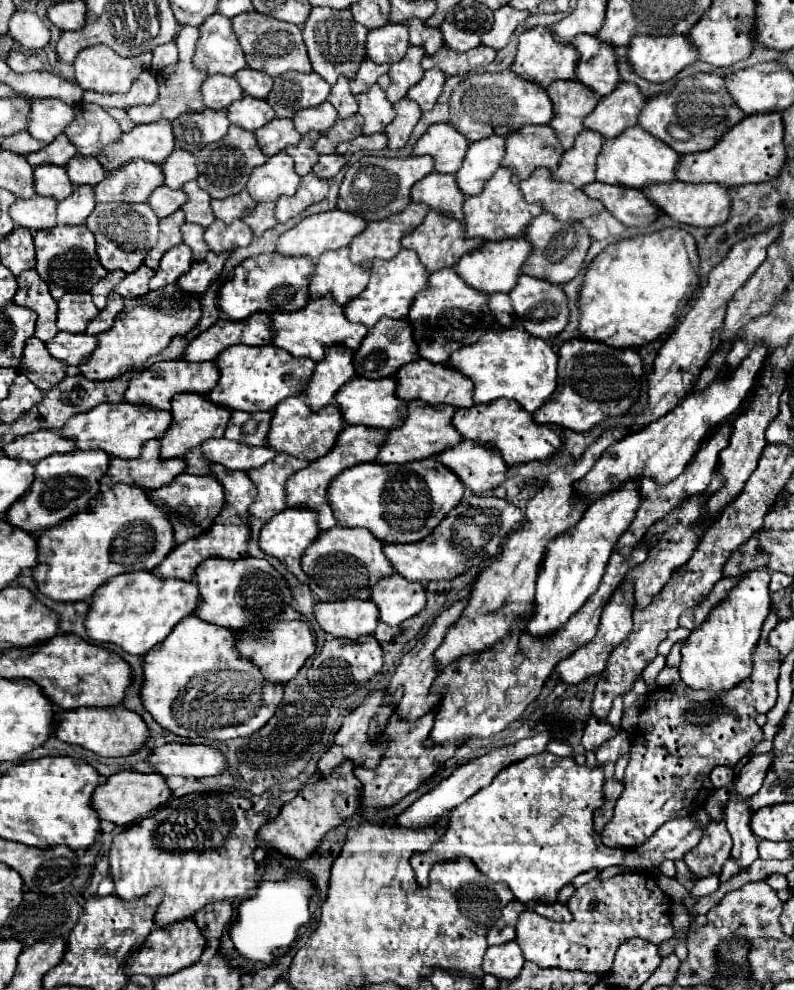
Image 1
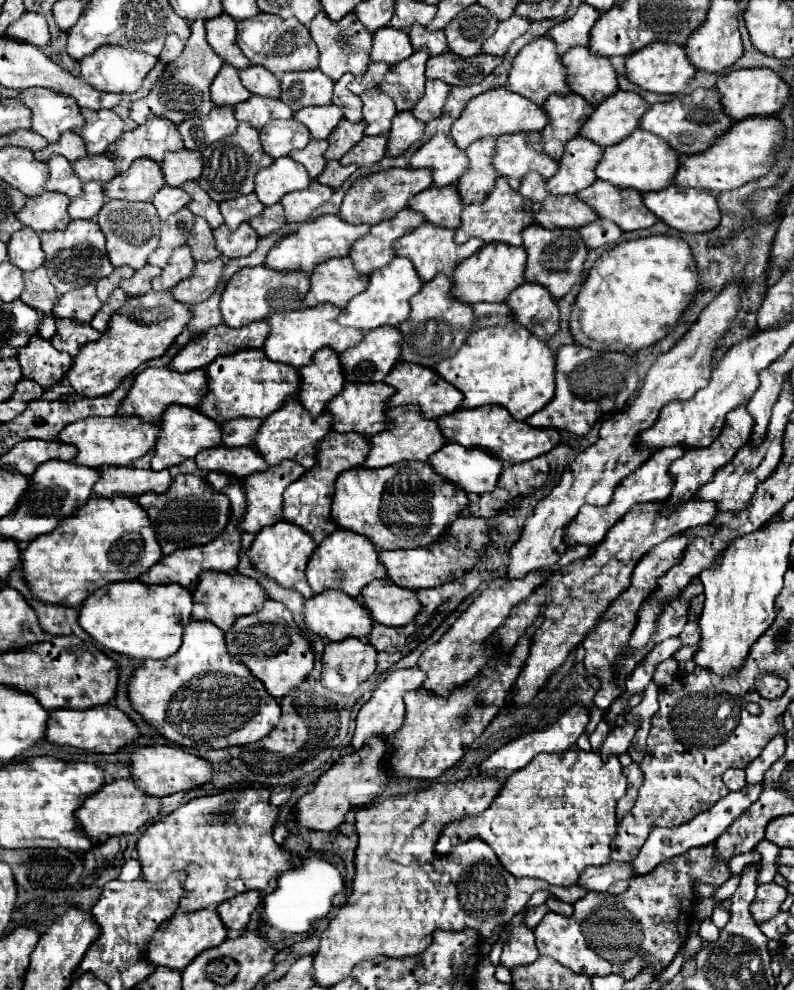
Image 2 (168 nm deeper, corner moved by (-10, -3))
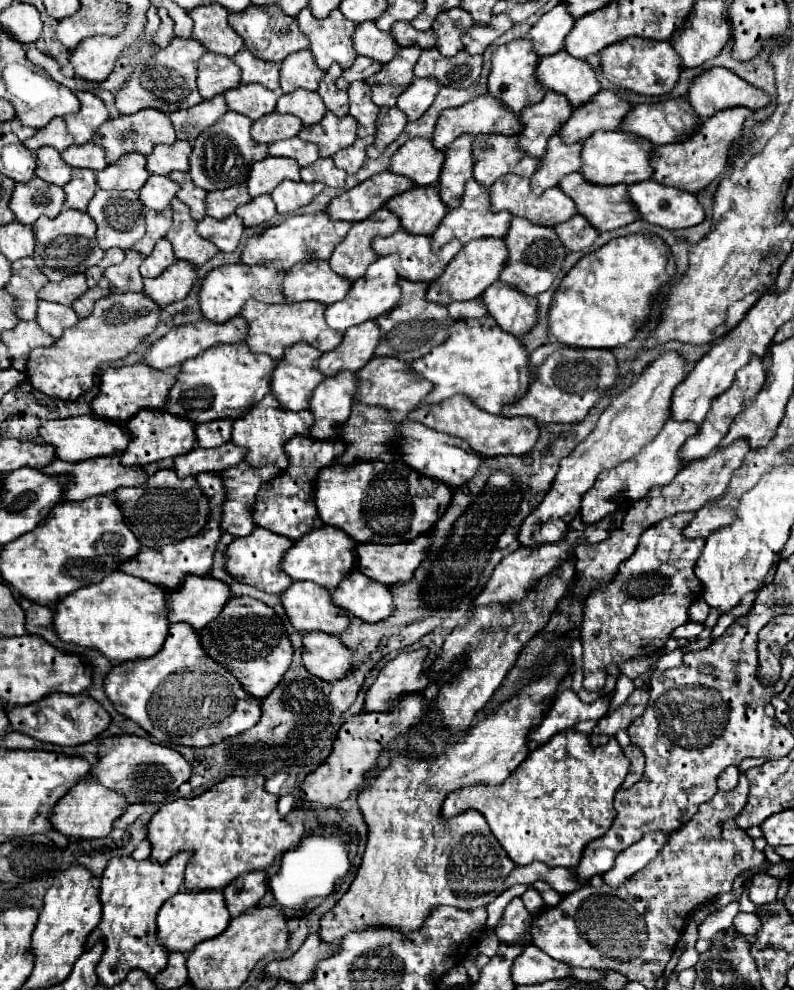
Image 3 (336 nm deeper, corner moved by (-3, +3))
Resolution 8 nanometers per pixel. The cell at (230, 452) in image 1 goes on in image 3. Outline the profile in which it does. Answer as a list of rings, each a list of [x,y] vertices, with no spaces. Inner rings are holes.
[[[227,442],[219,448],[195,448],[175,458],[173,470],[179,474],[179,478],[197,476],[201,472],[221,474],[223,470],[227,470],[227,466],[243,462],[243,456],[245,456],[243,448],[235,446],[233,442]]]

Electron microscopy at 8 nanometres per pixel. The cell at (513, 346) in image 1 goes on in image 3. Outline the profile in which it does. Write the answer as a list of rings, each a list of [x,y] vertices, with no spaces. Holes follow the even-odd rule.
[[[491,316],[453,322],[449,338],[423,358],[411,362],[411,370],[433,384],[433,390],[423,398],[423,404],[435,404],[449,396],[463,394],[491,414],[501,414],[503,404],[519,400],[531,382],[529,352],[519,338],[499,330],[499,324]]]

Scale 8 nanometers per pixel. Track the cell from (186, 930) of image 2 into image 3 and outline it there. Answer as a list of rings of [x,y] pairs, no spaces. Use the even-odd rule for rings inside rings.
[[[183,890],[169,898],[159,910],[159,940],[167,946],[169,952],[191,952],[199,942],[219,936],[229,926],[229,920],[231,916],[223,902],[221,890],[215,890],[215,894],[191,894]]]

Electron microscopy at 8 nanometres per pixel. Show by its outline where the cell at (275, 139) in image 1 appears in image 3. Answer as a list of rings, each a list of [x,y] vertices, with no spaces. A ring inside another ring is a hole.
[[[271,112],[271,114],[263,116],[261,120],[253,122],[251,134],[253,134],[255,142],[269,144],[269,142],[277,142],[277,140],[285,140],[285,138],[297,136],[301,126],[303,126],[303,122],[297,116]]]

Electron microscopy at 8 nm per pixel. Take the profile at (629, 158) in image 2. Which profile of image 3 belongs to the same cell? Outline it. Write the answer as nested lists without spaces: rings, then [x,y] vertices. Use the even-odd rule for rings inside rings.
[[[601,130],[599,134],[593,134],[583,142],[583,150],[581,150],[583,166],[579,172],[587,182],[599,184],[599,186],[643,182],[643,180],[649,180],[653,174],[653,168],[649,164],[651,150],[653,150],[651,142],[647,142],[645,138],[639,138],[637,134],[627,134],[623,130],[613,130],[613,132]]]

